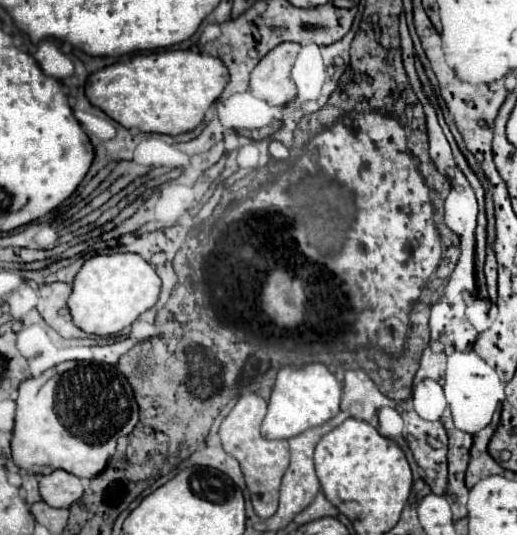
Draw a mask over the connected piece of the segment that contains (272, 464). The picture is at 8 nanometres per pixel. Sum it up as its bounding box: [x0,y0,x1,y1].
[218,393,288,519]

